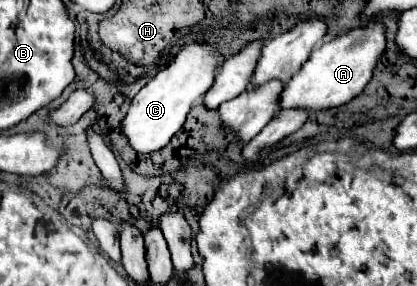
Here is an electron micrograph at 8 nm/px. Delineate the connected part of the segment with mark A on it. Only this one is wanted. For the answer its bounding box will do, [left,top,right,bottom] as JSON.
[280,18,386,112]

